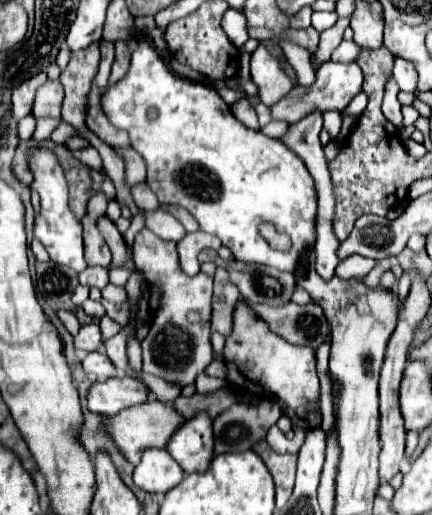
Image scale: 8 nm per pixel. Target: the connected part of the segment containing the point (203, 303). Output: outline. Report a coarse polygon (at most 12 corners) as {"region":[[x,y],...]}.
{"region":[[141,229],[137,271],[159,289],[143,371],[181,387],[213,361],[213,277]]}

